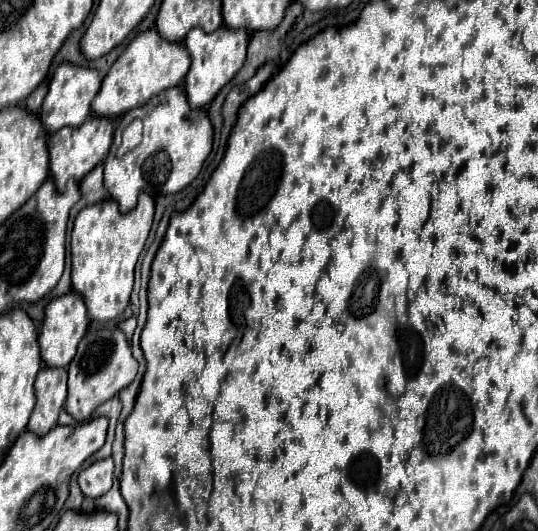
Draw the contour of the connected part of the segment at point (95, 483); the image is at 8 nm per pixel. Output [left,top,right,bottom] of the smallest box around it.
[78,458,114,498]

